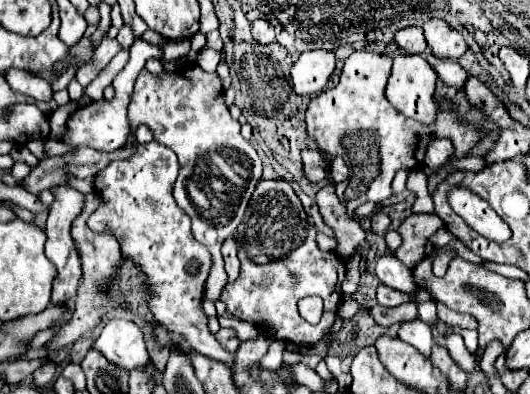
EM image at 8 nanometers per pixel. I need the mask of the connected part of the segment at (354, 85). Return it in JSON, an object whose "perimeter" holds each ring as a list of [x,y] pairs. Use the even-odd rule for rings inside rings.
{"perimeter":[[[353,52],[345,60],[339,84],[313,96],[305,112],[307,136],[315,142],[319,150],[329,154],[323,154],[325,158],[339,156],[351,170],[349,180],[335,185],[336,194],[345,204],[349,216],[353,216],[355,212],[353,204],[361,206],[367,200],[387,200],[393,194],[391,182],[397,170],[419,168],[433,138],[449,138],[456,150],[456,157],[461,159],[487,134],[483,126],[471,122],[463,124],[463,118],[453,110],[453,104],[449,100],[437,98],[435,124],[417,124],[417,120],[401,116],[401,112],[397,112],[389,104],[389,100],[385,100],[385,84],[389,80],[392,64],[393,60],[385,54]],[[345,136],[349,136],[347,142],[343,140]]]}

